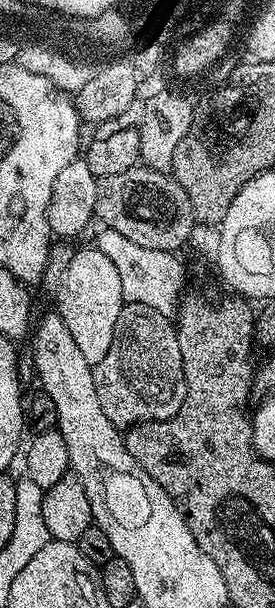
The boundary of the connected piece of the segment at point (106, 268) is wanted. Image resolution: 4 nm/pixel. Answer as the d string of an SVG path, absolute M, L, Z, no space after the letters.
M77 249L74 260L70 260L70 268L66 268L66 276L62 276L54 291L54 297L55 313L59 314L66 328L70 328L70 336L74 336L74 344L78 344L82 356L96 367L102 356L110 352L110 344L114 344L114 328L125 304L118 268L114 268L110 256L100 250Z

